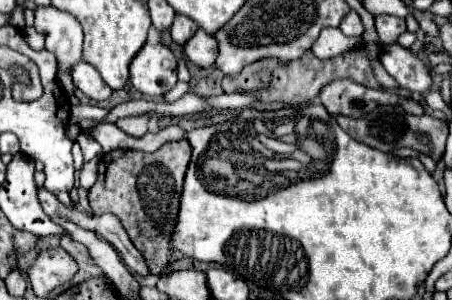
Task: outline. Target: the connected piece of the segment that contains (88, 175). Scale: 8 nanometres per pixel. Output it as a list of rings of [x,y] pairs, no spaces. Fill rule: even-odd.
[[[98,159],[88,161],[80,171],[80,187],[88,191],[96,183],[96,171],[98,171]]]

